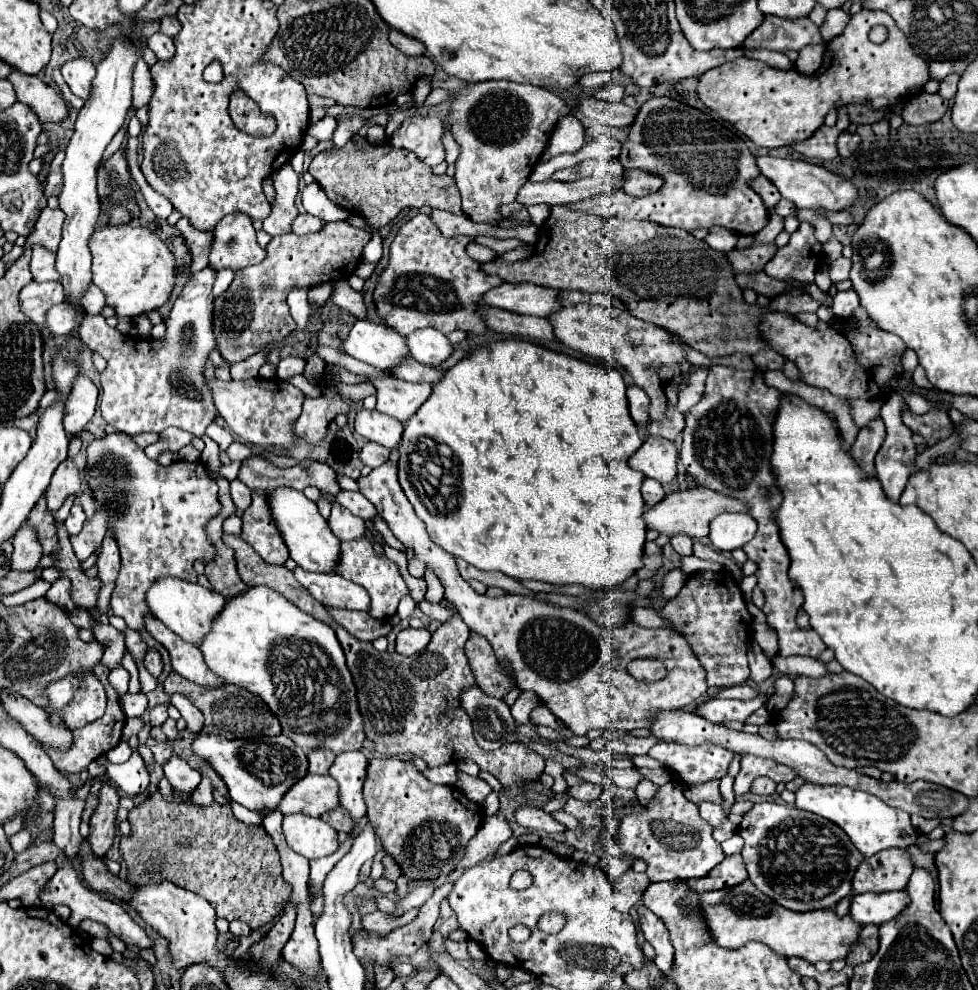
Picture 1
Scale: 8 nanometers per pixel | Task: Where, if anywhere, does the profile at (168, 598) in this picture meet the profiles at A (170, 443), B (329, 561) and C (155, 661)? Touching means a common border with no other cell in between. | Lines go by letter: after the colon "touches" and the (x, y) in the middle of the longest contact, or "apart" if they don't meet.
A: apart
B: apart
C: apart

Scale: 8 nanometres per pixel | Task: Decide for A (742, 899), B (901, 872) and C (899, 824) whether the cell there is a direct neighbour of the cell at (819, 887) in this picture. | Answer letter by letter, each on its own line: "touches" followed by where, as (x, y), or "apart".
A: touches (783, 905)
B: touches (853, 875)
C: touches (835, 825)

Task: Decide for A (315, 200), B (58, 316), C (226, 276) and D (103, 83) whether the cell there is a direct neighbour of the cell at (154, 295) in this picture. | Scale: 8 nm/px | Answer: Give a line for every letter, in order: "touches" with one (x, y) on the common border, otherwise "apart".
A: apart
B: apart
C: apart
D: touches (91, 254)

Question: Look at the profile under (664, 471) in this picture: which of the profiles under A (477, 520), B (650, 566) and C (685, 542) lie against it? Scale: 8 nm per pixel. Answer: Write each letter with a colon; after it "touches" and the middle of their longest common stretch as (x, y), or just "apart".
A: touches (632, 455)
B: apart
C: apart

